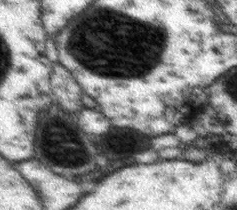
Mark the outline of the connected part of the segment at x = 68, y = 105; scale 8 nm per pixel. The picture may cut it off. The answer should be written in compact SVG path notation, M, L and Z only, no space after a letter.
M59 62L52 63L51 85L53 88L53 100L65 111L77 113L84 107L82 104L81 86L74 79L71 72Z

